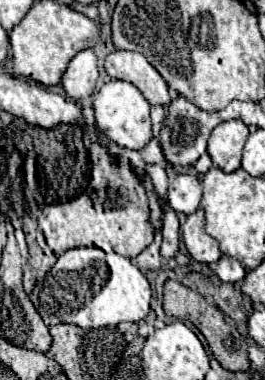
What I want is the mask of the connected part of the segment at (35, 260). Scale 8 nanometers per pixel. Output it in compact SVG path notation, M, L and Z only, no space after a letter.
M36 219L36 233L32 237L28 237L25 234L26 242L29 248L30 260L28 262L32 266L38 282L42 282L46 273L52 268L57 261L57 257L53 251L48 247L44 235L38 228L38 222Z

